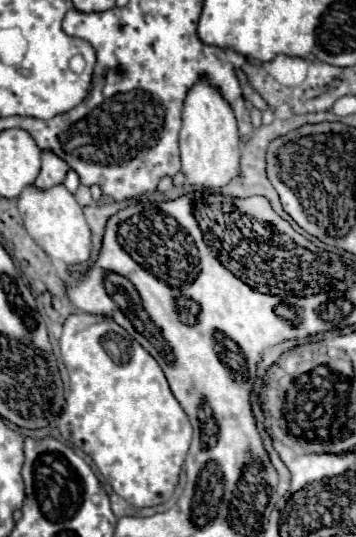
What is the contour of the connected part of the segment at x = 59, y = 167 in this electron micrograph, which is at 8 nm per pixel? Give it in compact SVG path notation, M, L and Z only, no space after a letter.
M44 149L42 151L42 169L40 169L40 175L36 177L36 187L48 189L52 185L62 183L66 177L66 171L68 171L66 161L62 161L58 155L50 153L50 149Z

